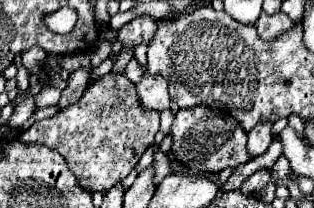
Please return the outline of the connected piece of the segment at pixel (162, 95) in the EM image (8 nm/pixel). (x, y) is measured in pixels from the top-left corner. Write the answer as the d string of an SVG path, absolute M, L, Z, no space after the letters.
M145 73L143 79L137 83L137 91L139 91L139 101L145 109L163 111L163 109L169 109L171 105L169 87L167 87L167 81L163 81L163 75Z

